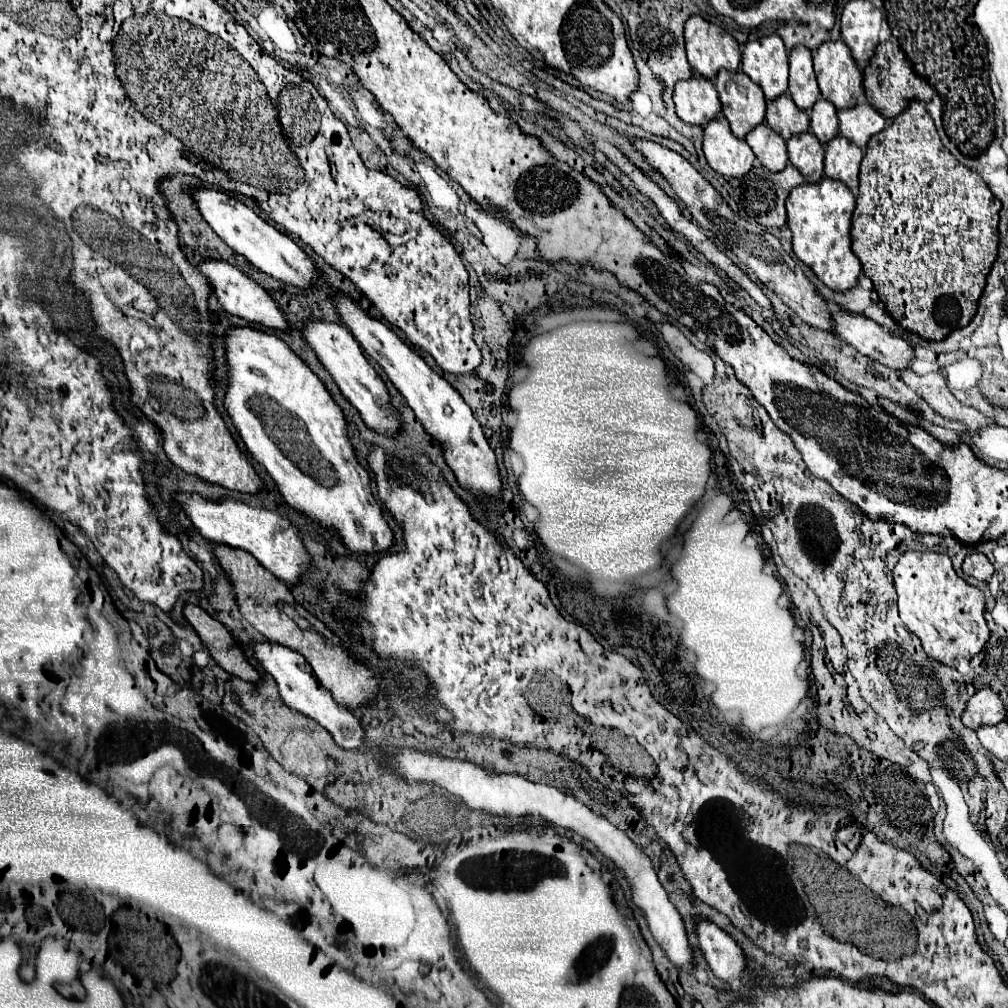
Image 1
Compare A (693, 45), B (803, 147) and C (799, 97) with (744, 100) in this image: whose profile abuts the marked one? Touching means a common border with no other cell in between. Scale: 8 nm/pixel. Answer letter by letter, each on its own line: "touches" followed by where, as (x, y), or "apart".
A: touches (726, 69)
B: apart
C: apart

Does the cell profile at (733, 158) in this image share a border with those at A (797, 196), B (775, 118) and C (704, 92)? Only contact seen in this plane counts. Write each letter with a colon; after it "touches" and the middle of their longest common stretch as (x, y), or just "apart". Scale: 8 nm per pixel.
A: apart
B: apart
C: touches (711, 120)

